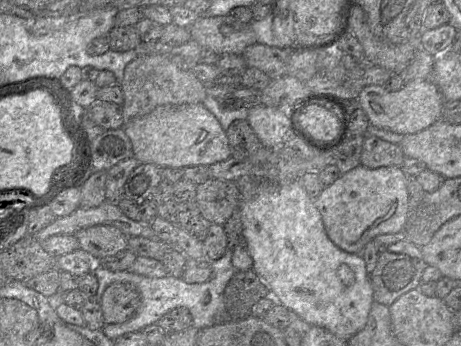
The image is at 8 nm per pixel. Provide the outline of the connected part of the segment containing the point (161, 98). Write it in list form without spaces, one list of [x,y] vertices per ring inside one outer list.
[[[166,49],[163,53],[139,54],[125,67],[119,85],[124,95],[121,106],[124,125],[133,118],[149,114],[158,106],[203,103],[207,96],[206,85],[191,70],[183,70],[173,63]]]

